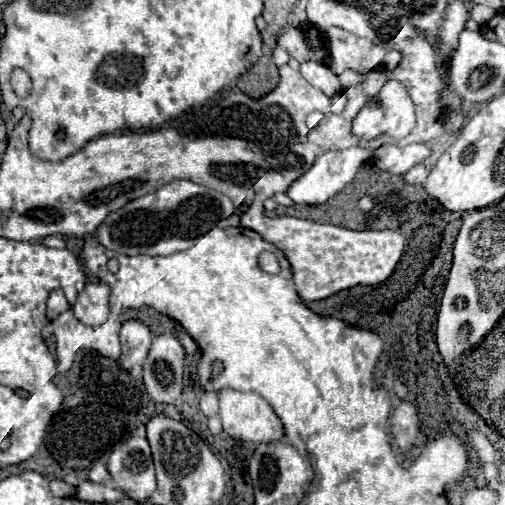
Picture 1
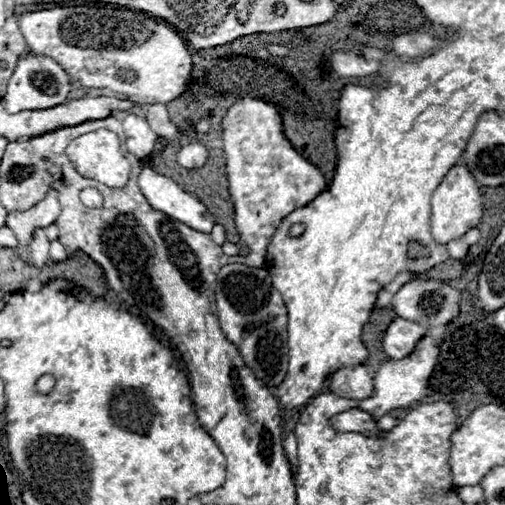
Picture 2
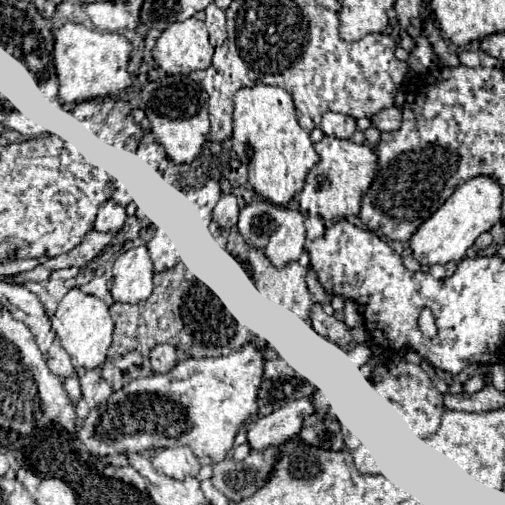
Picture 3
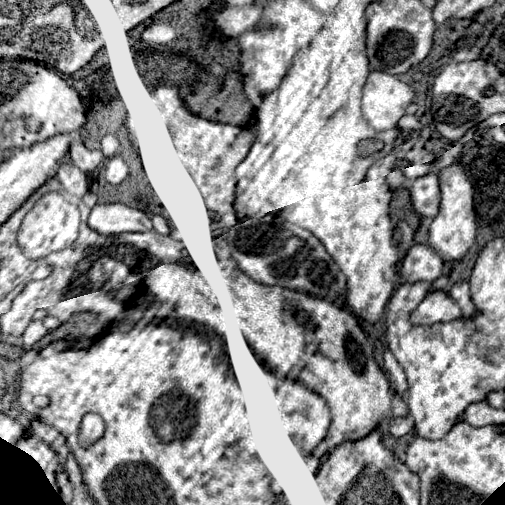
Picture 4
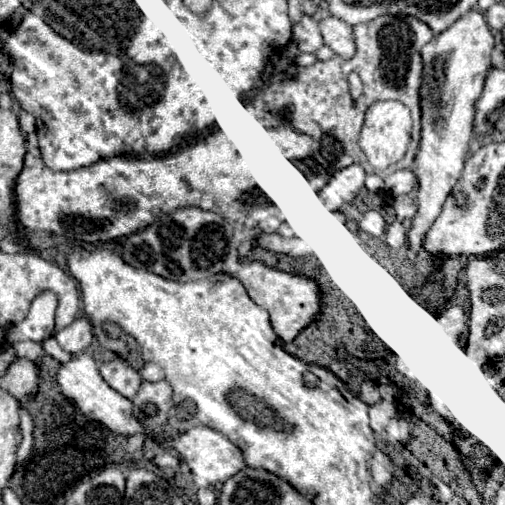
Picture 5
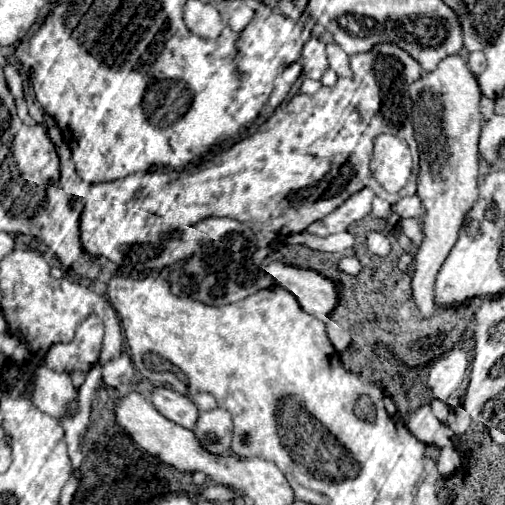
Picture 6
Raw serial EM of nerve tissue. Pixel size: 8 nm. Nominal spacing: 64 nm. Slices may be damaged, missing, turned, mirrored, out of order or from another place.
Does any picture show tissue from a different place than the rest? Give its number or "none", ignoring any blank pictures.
3

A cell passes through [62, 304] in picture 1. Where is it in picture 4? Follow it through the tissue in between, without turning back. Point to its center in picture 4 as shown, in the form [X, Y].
[436, 305]

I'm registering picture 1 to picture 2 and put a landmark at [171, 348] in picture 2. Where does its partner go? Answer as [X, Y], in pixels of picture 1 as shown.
[174, 120]

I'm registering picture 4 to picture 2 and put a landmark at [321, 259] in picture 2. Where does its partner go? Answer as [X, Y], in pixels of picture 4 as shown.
[288, 193]

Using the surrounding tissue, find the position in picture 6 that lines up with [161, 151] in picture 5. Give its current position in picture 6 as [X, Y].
[183, 164]

